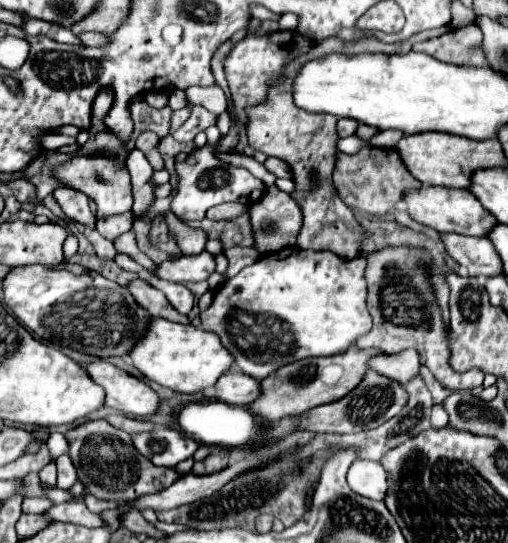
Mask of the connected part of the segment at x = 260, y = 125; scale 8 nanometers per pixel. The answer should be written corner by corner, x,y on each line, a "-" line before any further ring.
448,27
430,29
430,31
416,33
408,41
402,41
396,45
384,45
376,39
362,39
356,43
344,43
340,39
330,37
326,41
316,43
316,47
310,53
300,55
294,61
290,61
282,71
284,77
270,87
266,103
256,105
256,107
246,111
250,117
250,123
246,127
250,147
254,147
256,151
262,151
266,155
278,157
292,167
294,183
296,183
296,193
292,197
298,201
298,205
304,213
304,225
302,225
302,231
300,231
298,241
296,241
296,245
300,249
314,249
314,251
328,249
328,251
336,253
338,257
354,259
360,251
362,229
358,227
350,207
340,201
338,191
334,189
334,183
332,183
332,171
334,171
336,153
338,153
338,147
336,147
336,143
338,143
338,131
336,131
338,117
330,117
328,113
306,113
304,109
298,109
298,105
294,105
294,99
292,99
294,73
298,73
300,65
306,65
306,61
314,61
314,59
326,57
330,53
350,53
350,55
354,55
354,53
386,53
386,55
398,53
400,55
400,53
408,53
414,43
428,41
428,39
440,37
444,33
448,33

